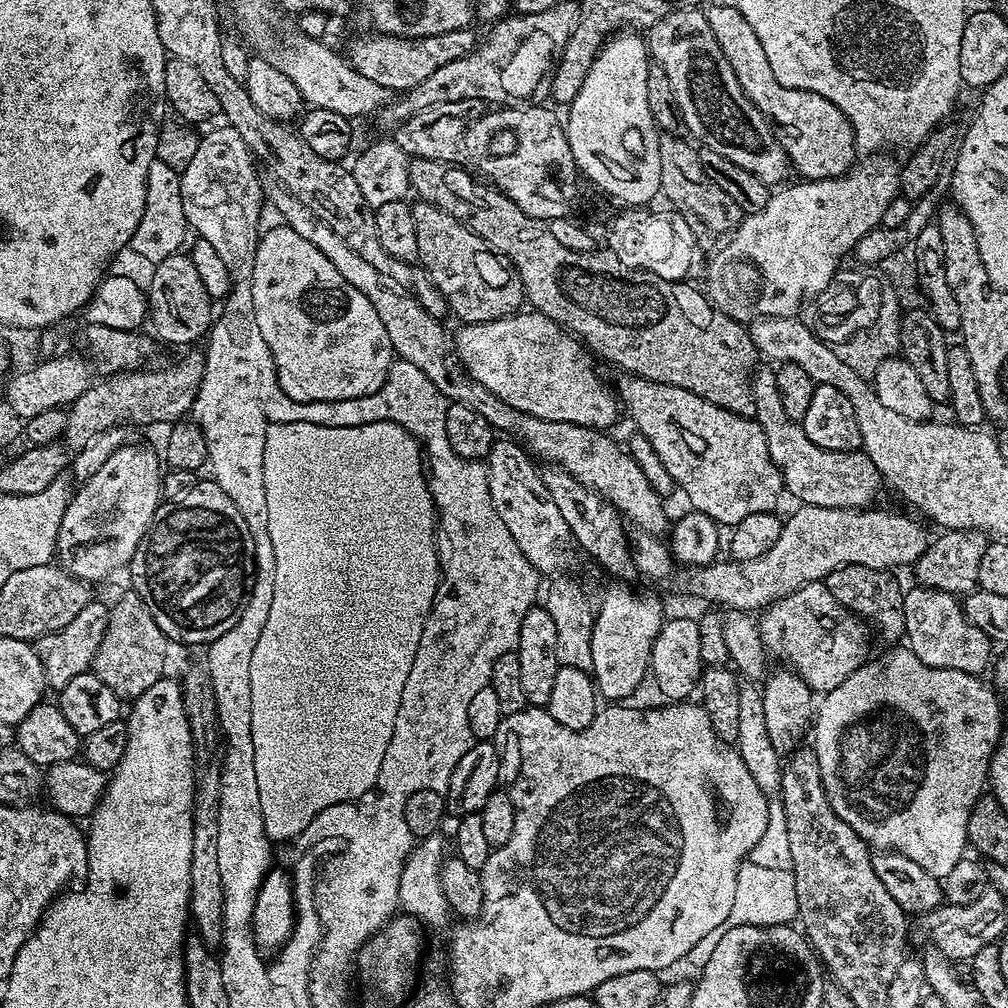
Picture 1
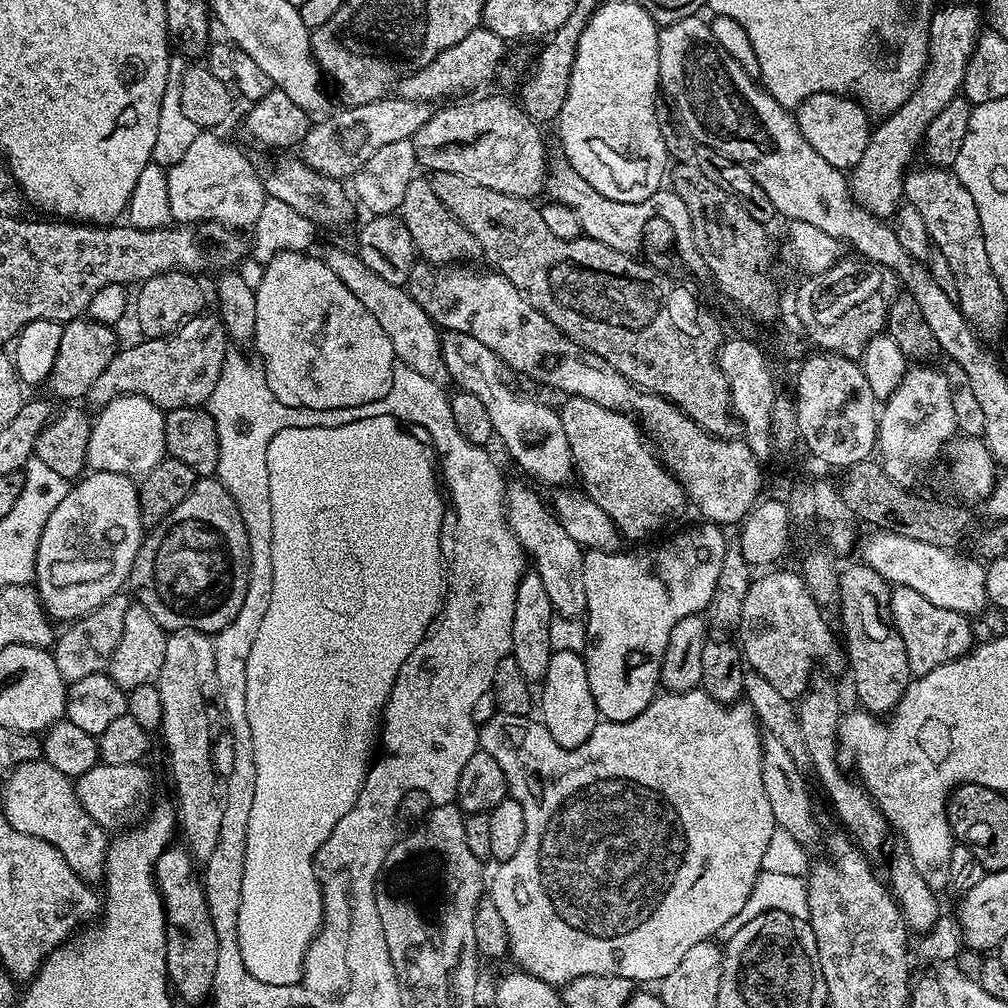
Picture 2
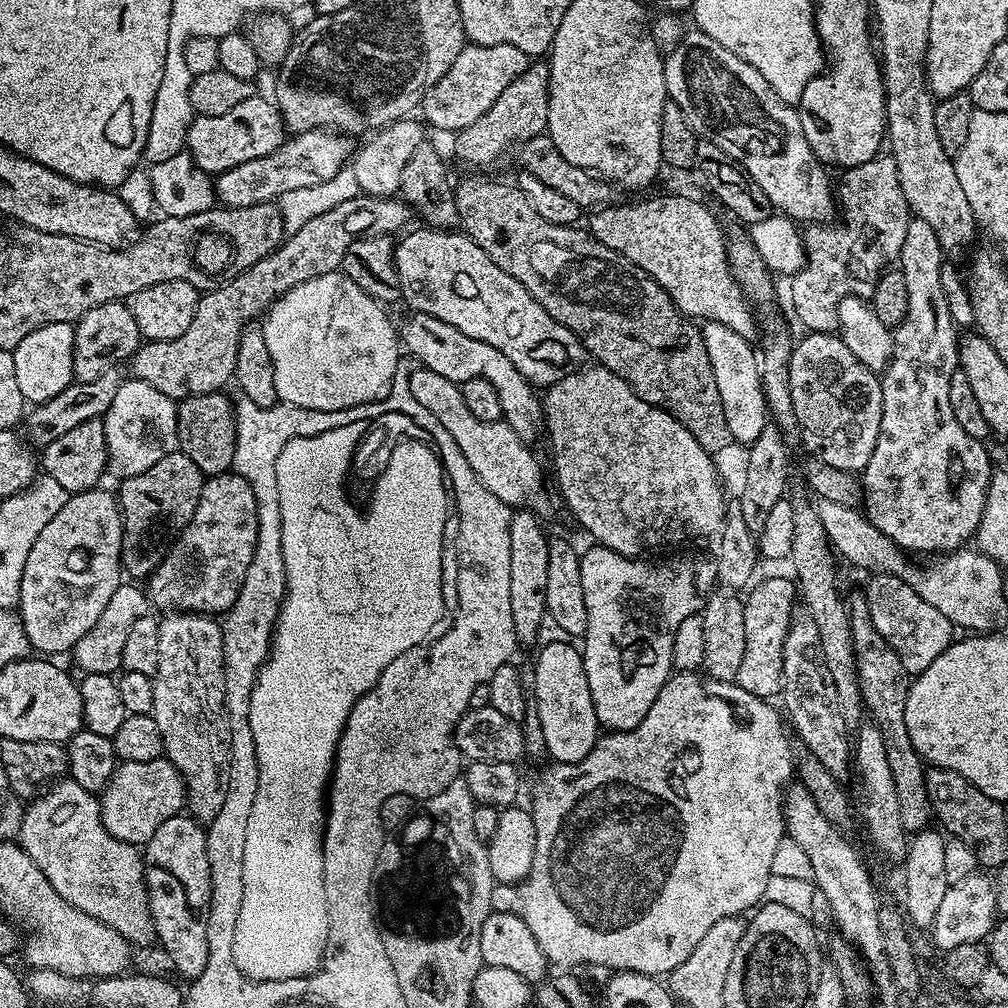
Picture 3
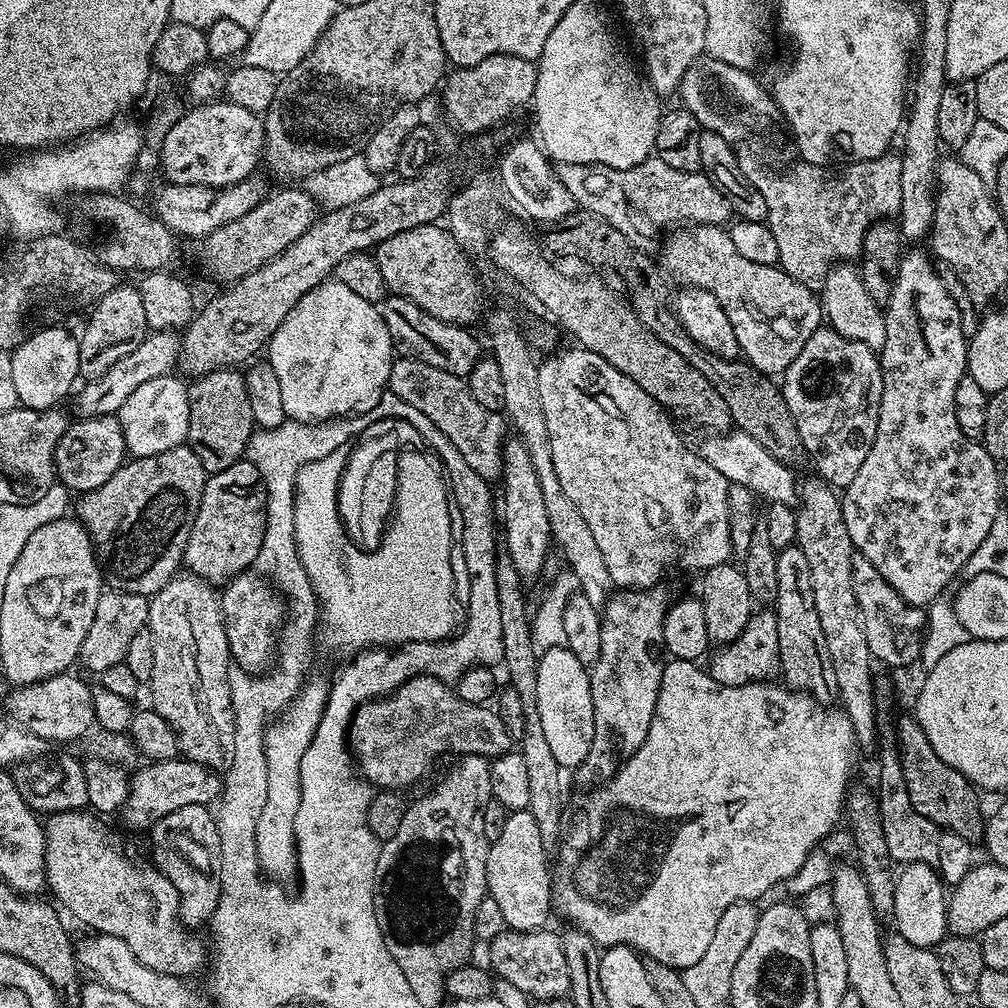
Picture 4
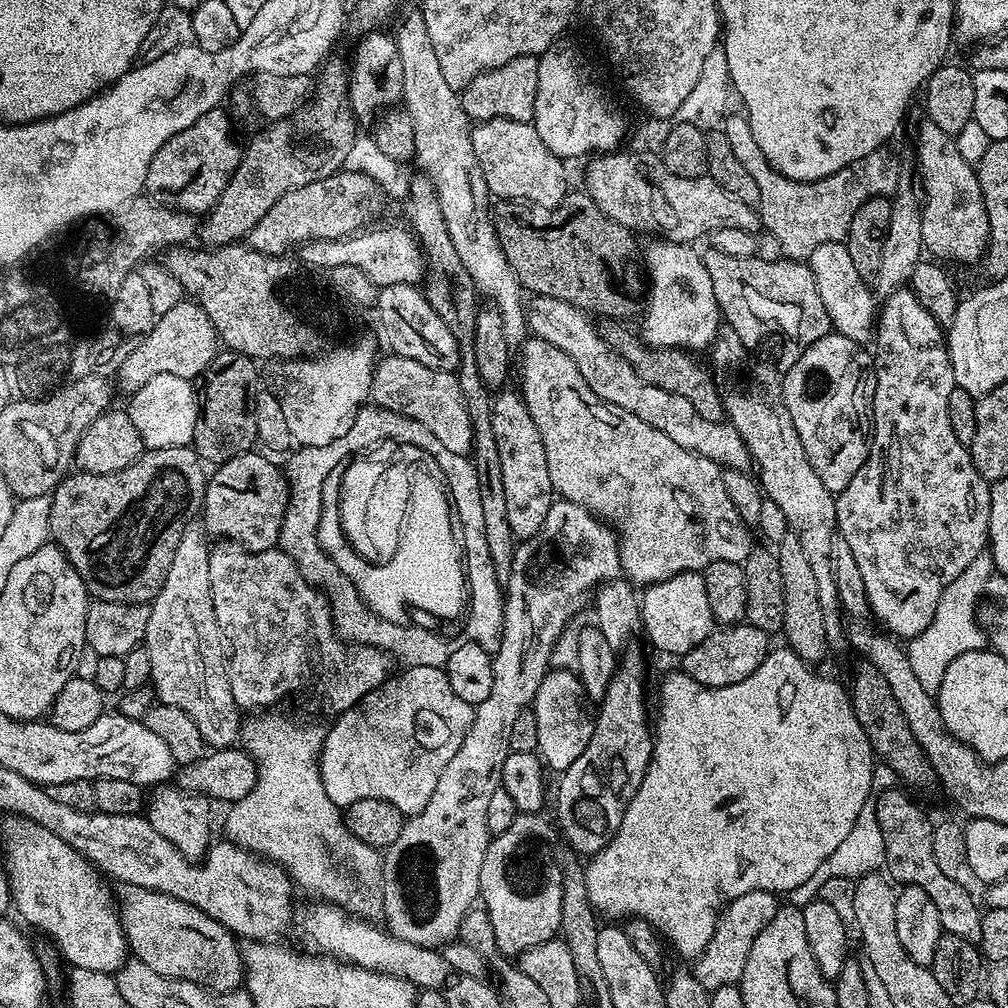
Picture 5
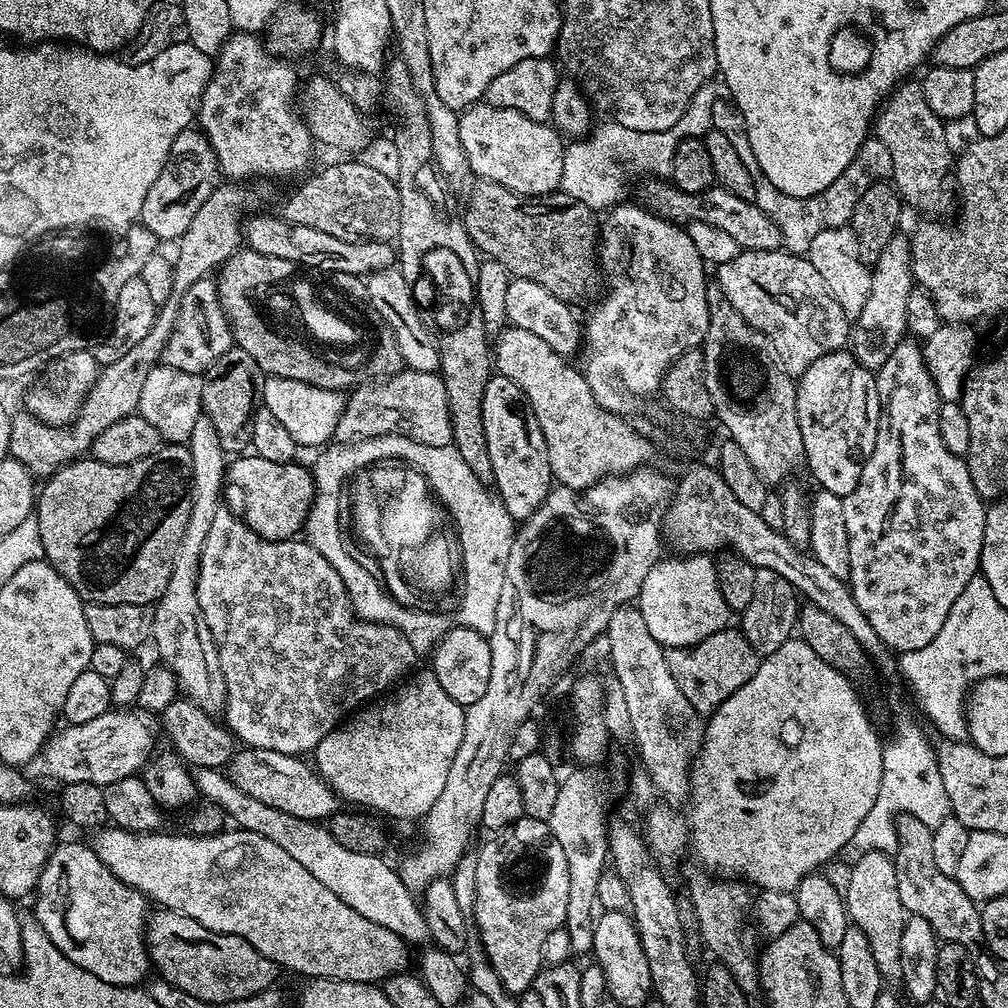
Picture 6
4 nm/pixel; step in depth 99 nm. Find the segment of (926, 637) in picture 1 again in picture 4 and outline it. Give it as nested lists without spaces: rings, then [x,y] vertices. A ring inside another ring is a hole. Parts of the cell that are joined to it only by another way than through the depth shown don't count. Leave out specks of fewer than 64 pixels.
[[[856,554],[852,570],[854,596],[857,599],[861,626],[864,628],[866,644],[871,655],[892,668],[904,668],[912,663],[915,665],[920,659],[924,641],[925,609],[907,604],[890,584],[883,580],[878,570],[870,566],[870,561],[866,557]]]

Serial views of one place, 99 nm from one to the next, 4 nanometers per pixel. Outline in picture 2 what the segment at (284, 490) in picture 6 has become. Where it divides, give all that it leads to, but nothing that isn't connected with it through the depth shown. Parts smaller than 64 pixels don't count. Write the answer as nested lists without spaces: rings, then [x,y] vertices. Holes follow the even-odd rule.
[[[200,478],[192,487],[192,492],[182,498],[182,502],[178,502],[178,506],[174,506],[174,510],[170,510],[170,514],[166,514],[162,519],[155,521],[151,525],[152,533],[145,535],[140,542],[140,549],[134,558],[134,566],[128,575],[127,587],[132,588],[131,595],[135,597],[139,604],[146,606],[146,610],[150,610],[150,614],[154,614],[154,618],[165,630],[172,632],[181,632],[189,628],[190,630],[198,630],[215,634],[220,632],[226,626],[230,626],[230,622],[234,622],[234,618],[242,610],[242,602],[246,598],[247,578],[248,578],[248,540],[246,526],[242,522],[242,514],[238,514],[238,506],[234,502],[234,498],[226,490],[226,486],[222,486],[219,479],[216,478]]]

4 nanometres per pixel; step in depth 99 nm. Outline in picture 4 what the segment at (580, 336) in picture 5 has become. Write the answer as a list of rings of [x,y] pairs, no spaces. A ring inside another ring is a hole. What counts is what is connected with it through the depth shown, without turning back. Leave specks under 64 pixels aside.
[[[733,429],[725,433],[709,433],[705,437],[701,444],[697,445],[698,453],[710,462],[710,466],[714,466],[723,477],[726,477],[729,483],[746,486],[767,503],[792,507],[799,503],[800,484],[793,474],[795,471],[789,465],[776,460],[766,448],[748,434]]]

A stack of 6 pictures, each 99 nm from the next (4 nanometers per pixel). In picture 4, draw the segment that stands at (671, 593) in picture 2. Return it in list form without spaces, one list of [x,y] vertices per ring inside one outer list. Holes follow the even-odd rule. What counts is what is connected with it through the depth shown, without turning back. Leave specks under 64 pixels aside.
[[[659,587],[620,590],[609,595],[602,609],[600,653],[590,668],[594,738],[589,754],[574,772],[580,784],[603,784],[616,773],[625,758],[633,756],[646,742],[665,665],[665,661],[660,660],[660,652],[662,656],[664,615],[668,613],[670,597],[660,591]]]

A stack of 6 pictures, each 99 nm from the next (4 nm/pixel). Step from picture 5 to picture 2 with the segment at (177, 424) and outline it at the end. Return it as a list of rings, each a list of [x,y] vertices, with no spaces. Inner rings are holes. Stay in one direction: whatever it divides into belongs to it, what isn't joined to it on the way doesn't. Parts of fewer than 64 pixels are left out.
[[[120,396],[99,409],[91,421],[87,467],[92,472],[143,474],[154,470],[166,458],[165,413],[144,396]]]

